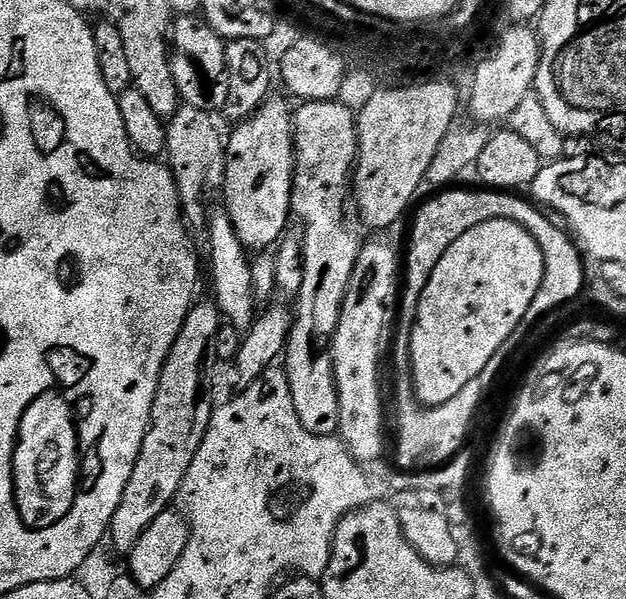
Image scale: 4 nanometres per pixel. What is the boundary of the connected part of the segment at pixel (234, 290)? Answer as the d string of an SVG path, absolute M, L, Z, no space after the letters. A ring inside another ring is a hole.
M217 206L209 212L209 280L213 283L212 299L221 312L224 323L244 334L253 327L259 315L253 298L253 268L249 265L250 253L242 247L227 210Z

